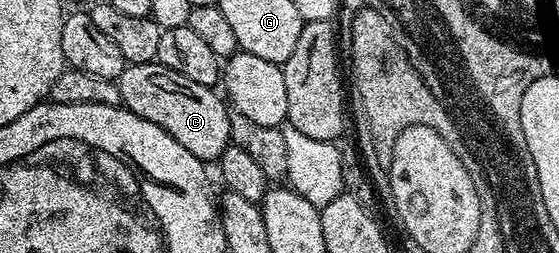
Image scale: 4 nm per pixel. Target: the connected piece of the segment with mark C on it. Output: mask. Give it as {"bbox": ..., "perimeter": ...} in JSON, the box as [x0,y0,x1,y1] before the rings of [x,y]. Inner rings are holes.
{"bbox":[116,62,230,162],"perimeter":[[[156,62],[126,64],[116,81],[124,107],[171,134],[171,138],[175,138],[183,150],[195,154],[195,158],[202,162],[217,162],[230,147],[230,109],[220,95],[216,96],[218,93],[214,89],[199,86],[199,82],[191,82],[191,78],[183,78],[183,74],[175,74],[175,70],[167,70],[167,66]]]}

